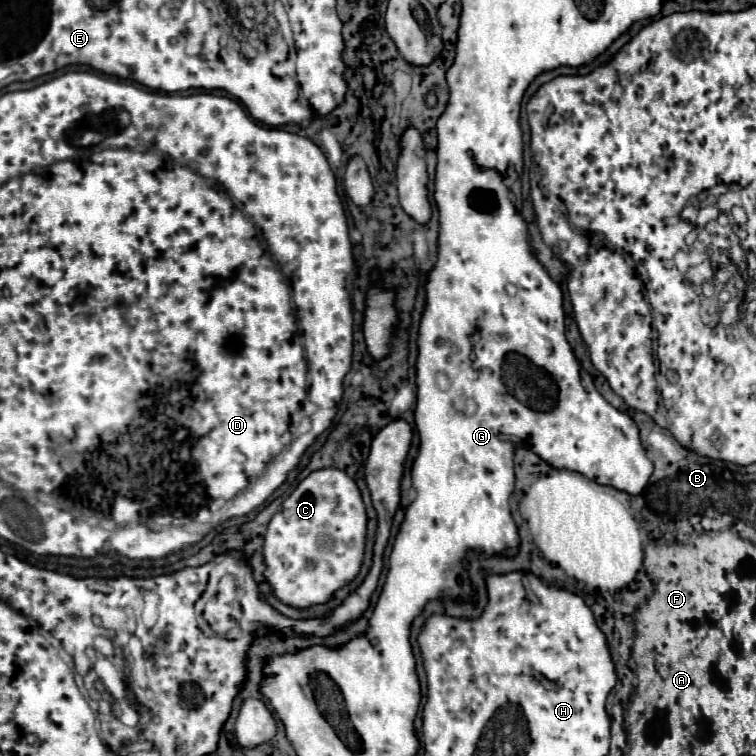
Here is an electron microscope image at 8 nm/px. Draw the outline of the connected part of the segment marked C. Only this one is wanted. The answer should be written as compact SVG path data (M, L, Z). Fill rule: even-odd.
M335 467L311 471L283 501L281 511L273 515L269 529L265 533L263 545L263 557L267 563L265 577L273 585L275 595L283 603L295 607L309 607L313 603L327 601L333 595L333 591L341 589L347 581L351 581L359 573L365 549L365 533L367 533L367 513L355 481L347 477L345 471Z

